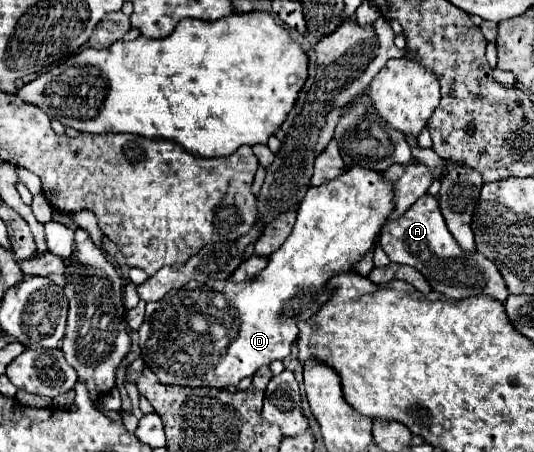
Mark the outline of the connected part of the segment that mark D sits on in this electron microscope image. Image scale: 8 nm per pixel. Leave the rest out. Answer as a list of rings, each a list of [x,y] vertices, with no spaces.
[[[355,165],[337,179],[319,187],[311,187],[299,205],[291,235],[281,249],[269,255],[267,267],[257,277],[245,283],[189,281],[185,287],[173,289],[163,299],[151,301],[147,305],[145,321],[139,327],[139,347],[145,365],[165,385],[223,389],[255,375],[259,367],[267,367],[275,359],[283,361],[291,353],[291,343],[297,339],[297,323],[313,317],[329,299],[325,291],[327,281],[333,275],[351,271],[353,263],[373,247],[373,241],[391,209],[391,183],[385,183],[381,173],[365,167]]]

